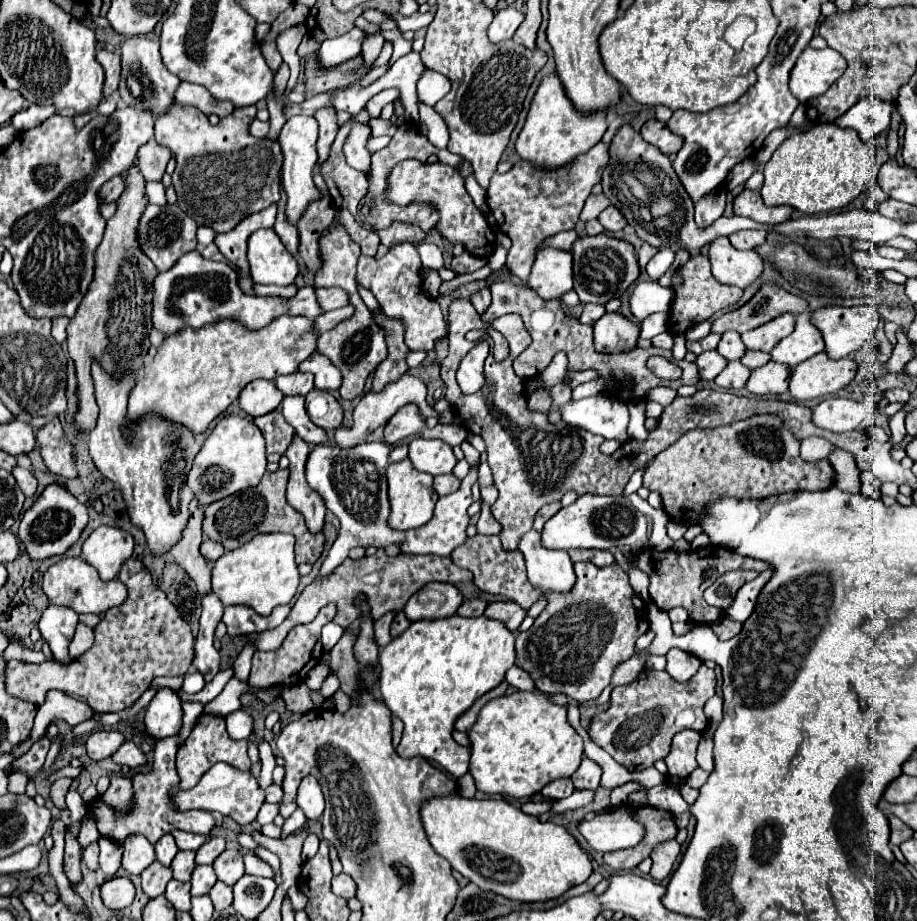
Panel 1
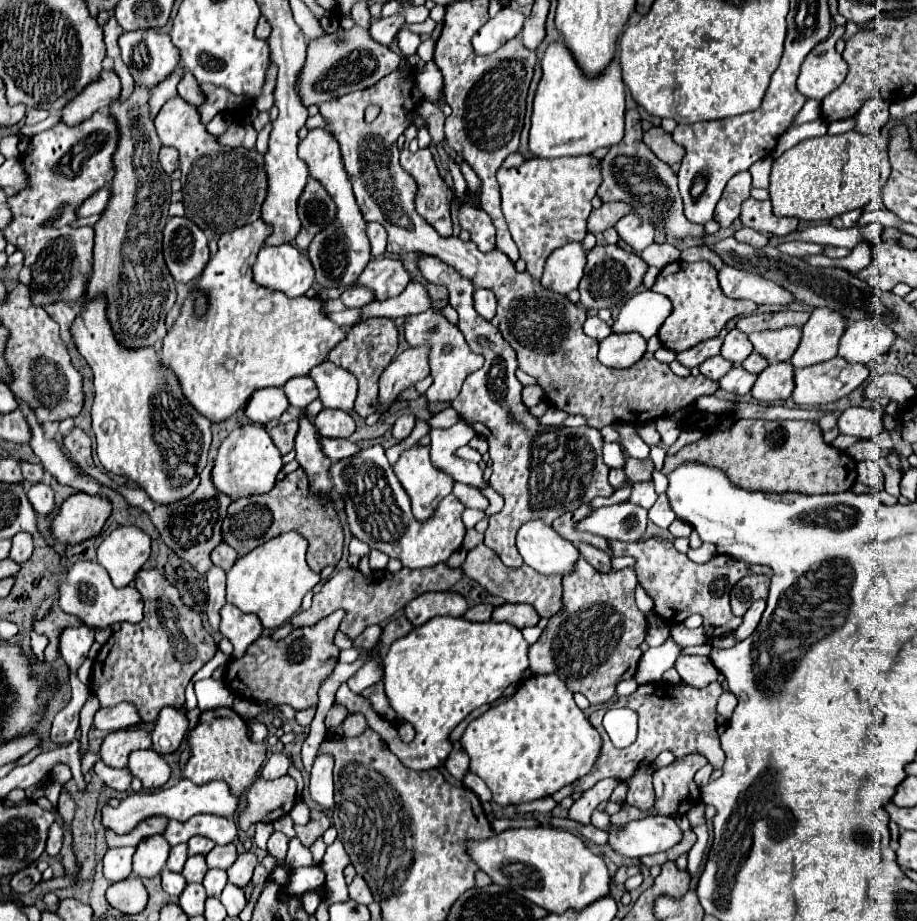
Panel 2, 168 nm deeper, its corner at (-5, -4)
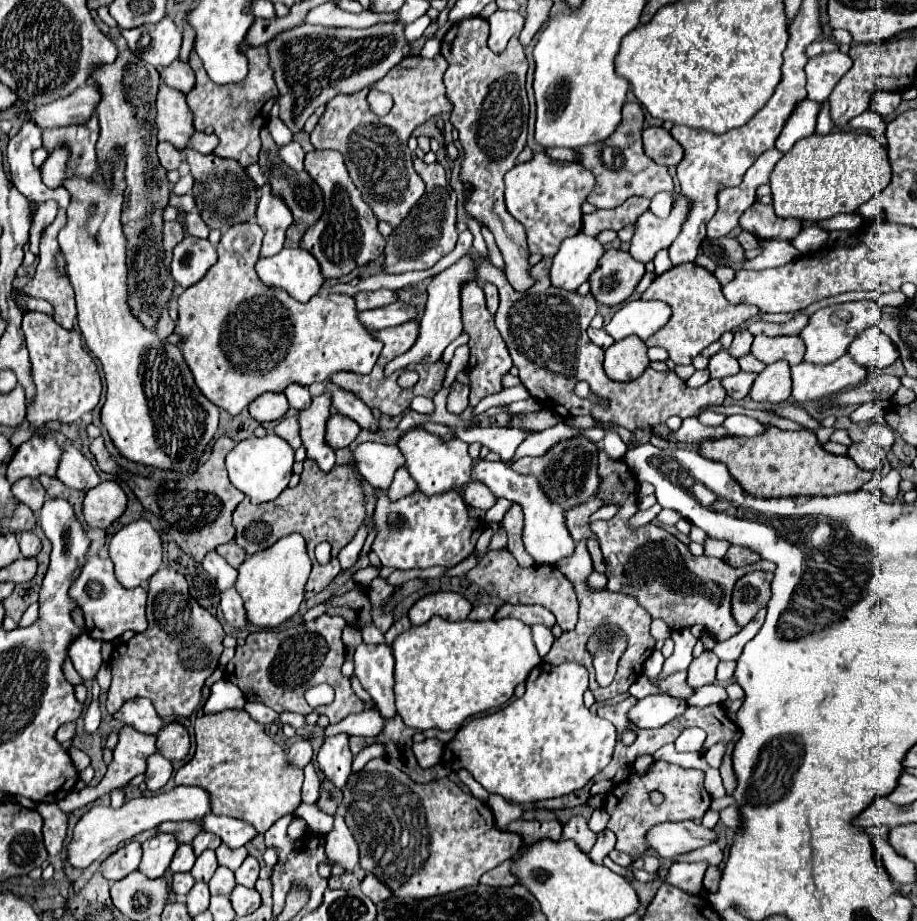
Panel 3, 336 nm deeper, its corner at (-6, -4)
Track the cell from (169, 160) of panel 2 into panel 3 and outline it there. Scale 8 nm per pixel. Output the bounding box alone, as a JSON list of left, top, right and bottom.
[157,143,181,171]

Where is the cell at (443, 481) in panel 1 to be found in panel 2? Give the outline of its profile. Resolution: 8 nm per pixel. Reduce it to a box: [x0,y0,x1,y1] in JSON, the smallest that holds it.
[452,483,488,509]

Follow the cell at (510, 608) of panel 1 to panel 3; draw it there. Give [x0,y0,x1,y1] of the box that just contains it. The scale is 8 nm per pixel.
[495,605,555,627]

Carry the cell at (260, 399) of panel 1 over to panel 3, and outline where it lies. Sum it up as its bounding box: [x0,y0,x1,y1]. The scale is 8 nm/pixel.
[249,393,289,421]

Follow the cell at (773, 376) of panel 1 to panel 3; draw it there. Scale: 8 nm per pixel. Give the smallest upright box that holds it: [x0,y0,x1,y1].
[749,361,791,403]

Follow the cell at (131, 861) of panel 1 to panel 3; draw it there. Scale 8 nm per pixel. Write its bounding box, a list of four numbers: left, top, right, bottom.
[139,833,179,879]

